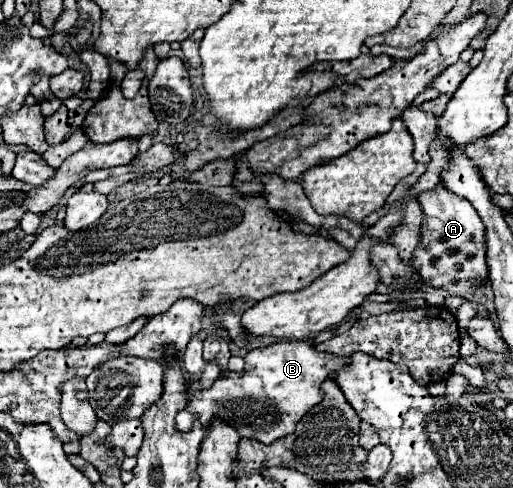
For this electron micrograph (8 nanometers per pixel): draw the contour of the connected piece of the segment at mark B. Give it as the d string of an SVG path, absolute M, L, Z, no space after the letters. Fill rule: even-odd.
M306 340L276 342L266 348L256 348L250 350L244 360L246 368L240 374L224 370L210 388L202 388L198 382L188 386L188 404L176 416L176 428L180 432L188 432L192 428L194 416L198 416L206 430L210 428L212 420L220 418L236 428L242 438L270 444L294 432L298 420L302 420L310 408L322 402L324 392L320 386L328 374L350 364L350 358L318 352Z

